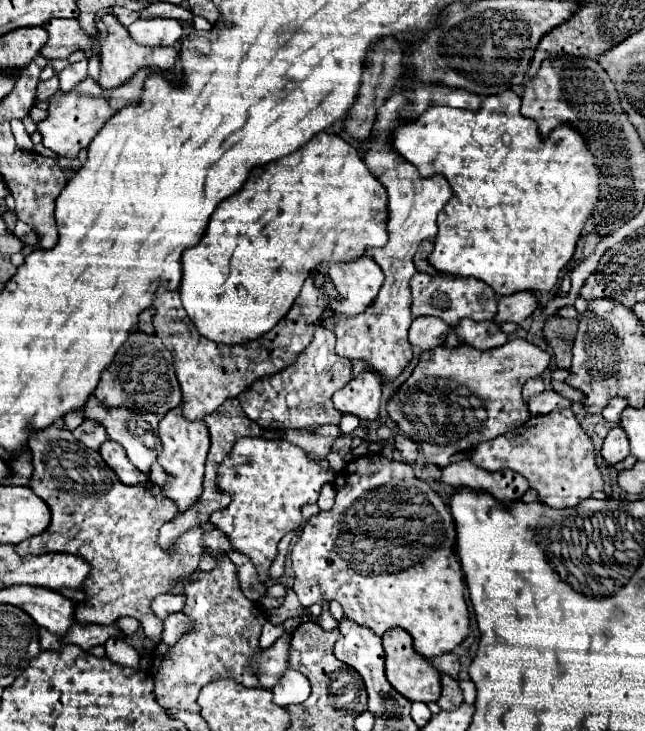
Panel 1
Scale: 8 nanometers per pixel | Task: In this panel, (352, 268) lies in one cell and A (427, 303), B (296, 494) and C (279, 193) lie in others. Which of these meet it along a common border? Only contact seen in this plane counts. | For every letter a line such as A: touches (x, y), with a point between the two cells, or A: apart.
A: apart
B: apart
C: touches (345, 260)

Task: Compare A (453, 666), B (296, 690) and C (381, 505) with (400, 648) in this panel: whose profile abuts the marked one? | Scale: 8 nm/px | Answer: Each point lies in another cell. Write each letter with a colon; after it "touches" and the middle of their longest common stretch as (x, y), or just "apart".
A: touches (434, 667)
B: apart
C: touches (412, 640)

